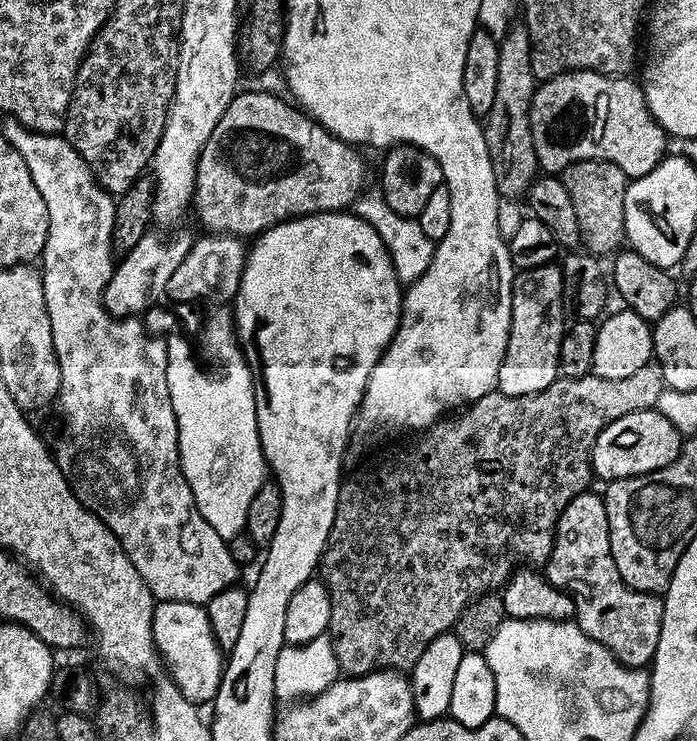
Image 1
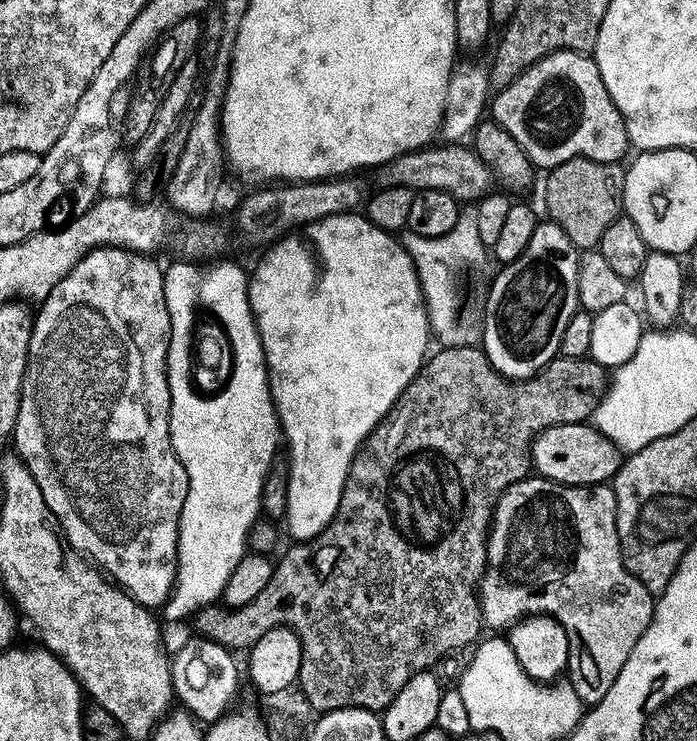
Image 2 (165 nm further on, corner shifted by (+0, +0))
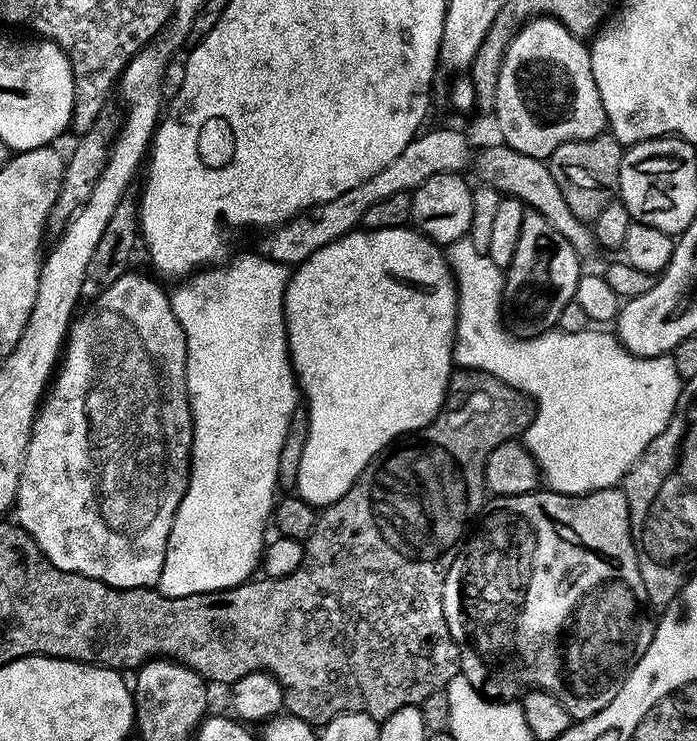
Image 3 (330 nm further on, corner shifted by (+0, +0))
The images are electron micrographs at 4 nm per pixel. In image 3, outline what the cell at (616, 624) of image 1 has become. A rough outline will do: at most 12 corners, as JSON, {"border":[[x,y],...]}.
{"border":[[623,487],[492,496],[442,610],[585,720],[656,633]]}

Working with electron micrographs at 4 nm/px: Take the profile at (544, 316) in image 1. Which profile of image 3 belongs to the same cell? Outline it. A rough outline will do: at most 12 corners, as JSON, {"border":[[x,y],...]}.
{"border":[[525,211],[503,311],[525,337],[556,328],[581,256]]}

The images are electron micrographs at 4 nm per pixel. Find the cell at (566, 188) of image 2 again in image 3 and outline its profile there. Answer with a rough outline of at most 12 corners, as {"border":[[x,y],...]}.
{"border":[[571,140],[546,163],[567,206],[591,222],[617,199],[624,148]]}

